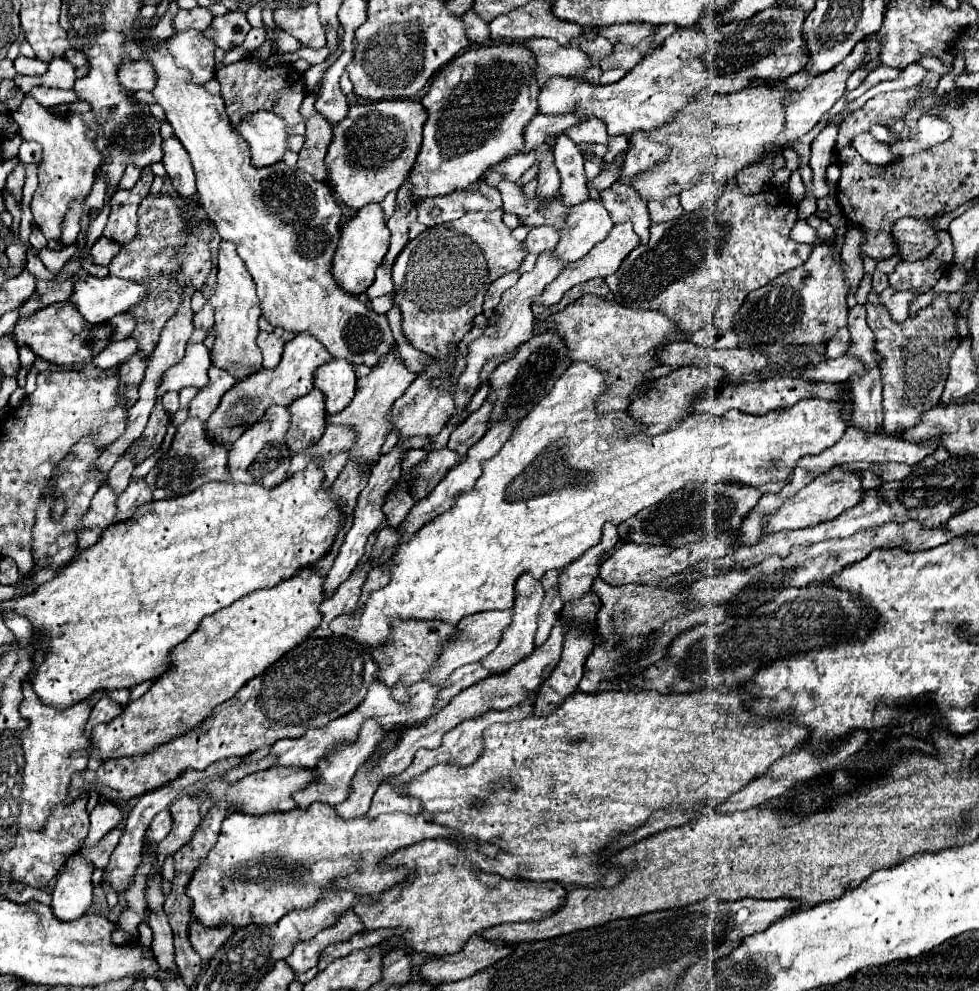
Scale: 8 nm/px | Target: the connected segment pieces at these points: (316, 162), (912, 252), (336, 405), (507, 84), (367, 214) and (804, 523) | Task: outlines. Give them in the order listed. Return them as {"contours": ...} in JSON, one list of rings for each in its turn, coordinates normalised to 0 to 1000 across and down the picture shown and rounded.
{"contours":[[[[321,94],[313,96],[306,108],[308,118],[313,120],[313,142],[308,152],[304,154],[304,171],[311,171],[313,175],[317,175],[319,179],[323,179],[323,183],[333,183],[333,171],[331,171],[331,158],[339,140],[339,128],[337,124],[321,110],[323,98]]],[[[923,219],[911,229],[911,239],[917,247],[917,257],[921,263],[938,263],[956,251],[958,241],[954,239],[954,221],[934,221]]],[[[339,362],[323,372],[321,391],[331,397],[331,411],[337,419],[347,417],[362,401],[362,368],[358,364]]],[[[505,45],[478,49],[458,62],[441,80],[431,106],[437,110],[431,150],[419,173],[421,203],[409,211],[421,211],[433,199],[458,197],[488,183],[498,169],[531,154],[533,132],[550,114],[552,86],[547,82],[545,55],[537,47]]],[[[378,205],[370,209],[364,215],[364,219],[349,229],[347,245],[339,267],[339,280],[347,284],[347,292],[355,292],[355,296],[364,296],[364,298],[374,296],[374,292],[382,286],[382,275],[396,253],[396,241],[398,241],[398,233],[392,225],[392,215],[386,205]]],[[[850,471],[848,475],[838,477],[827,489],[819,491],[811,502],[801,506],[801,510],[793,518],[782,520],[778,526],[778,532],[780,532],[778,540],[793,538],[799,534],[805,534],[805,536],[821,534],[821,532],[829,532],[829,530],[838,530],[842,526],[854,524],[862,514],[872,512],[876,508],[878,499],[880,499],[880,491],[878,491],[878,483],[874,481],[874,477],[866,475],[866,473]]]]}

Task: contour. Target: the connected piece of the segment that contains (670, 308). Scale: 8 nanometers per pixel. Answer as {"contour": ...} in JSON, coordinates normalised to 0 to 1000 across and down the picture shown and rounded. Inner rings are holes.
{"contour":[[[750,189],[742,201],[735,203],[735,211],[727,217],[723,215],[701,215],[697,217],[695,221],[688,221],[688,223],[682,223],[682,225],[666,225],[664,229],[664,243],[662,247],[654,247],[650,249],[639,261],[637,261],[637,267],[633,267],[633,271],[625,277],[625,280],[619,280],[619,286],[627,298],[627,302],[631,304],[631,308],[639,308],[639,310],[646,310],[646,312],[666,312],[666,314],[674,314],[678,318],[682,318],[682,322],[688,324],[688,330],[697,336],[709,336],[713,334],[717,328],[721,326],[727,326],[731,330],[737,330],[737,332],[748,332],[748,322],[750,318],[754,316],[756,308],[760,306],[760,302],[764,300],[766,294],[782,288],[784,284],[793,282],[797,275],[805,273],[805,271],[811,271],[815,267],[819,267],[825,257],[827,257],[827,249],[825,247],[817,247],[813,243],[807,241],[807,231],[811,229],[813,225],[813,209],[809,205],[805,205],[805,197],[801,195],[772,195],[772,197],[758,197],[756,189]]]}

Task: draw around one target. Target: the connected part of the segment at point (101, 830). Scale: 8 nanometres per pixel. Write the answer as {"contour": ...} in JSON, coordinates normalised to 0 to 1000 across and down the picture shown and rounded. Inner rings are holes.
{"contour":[[[108,808],[106,812],[98,812],[94,818],[92,818],[92,841],[90,845],[86,847],[86,855],[94,855],[94,853],[100,853],[100,849],[112,841],[123,828],[125,828],[127,820],[123,816],[123,812],[112,812],[112,808]]]}

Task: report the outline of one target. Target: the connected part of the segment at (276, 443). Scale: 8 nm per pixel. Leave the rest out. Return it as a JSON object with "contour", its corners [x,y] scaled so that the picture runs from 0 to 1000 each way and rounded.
{"contour":[[[276,411],[266,427],[257,429],[233,455],[233,471],[235,481],[241,487],[266,487],[272,493],[280,493],[286,485],[292,483],[292,475],[296,471],[296,455],[290,449],[290,439],[294,435],[294,413],[292,411]]]}

